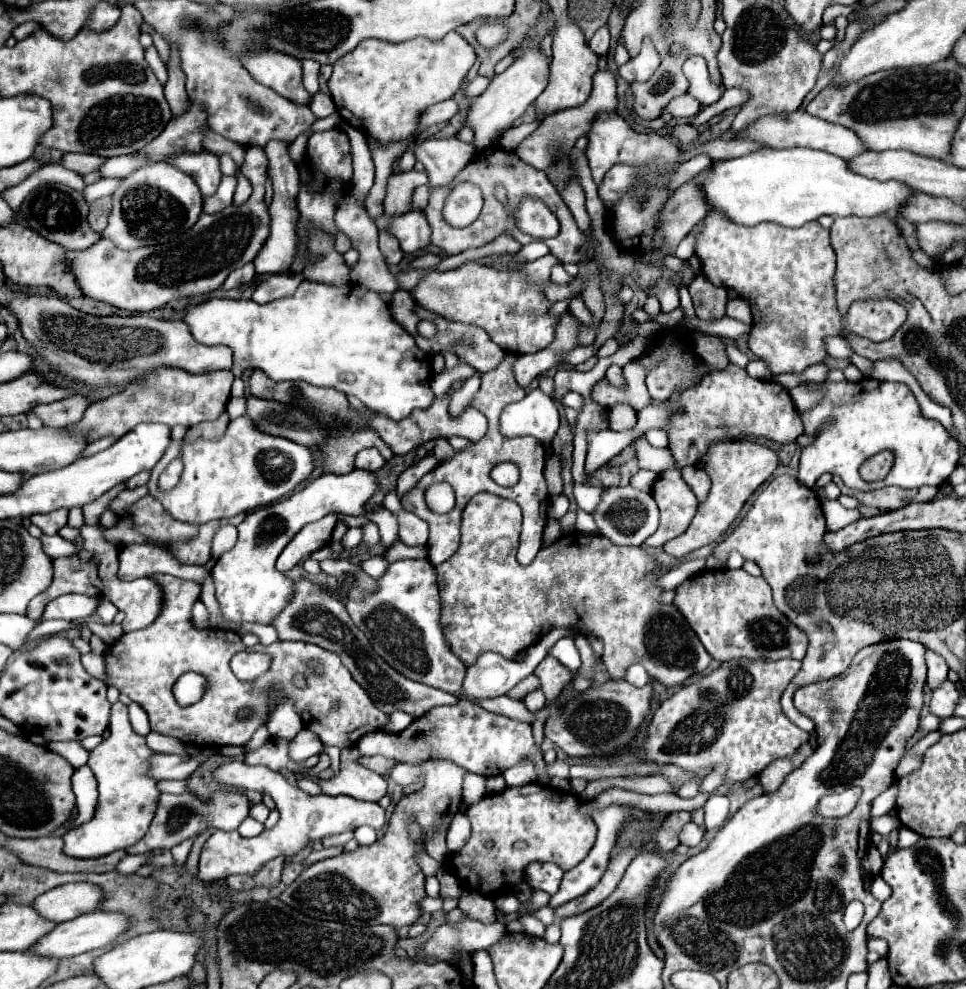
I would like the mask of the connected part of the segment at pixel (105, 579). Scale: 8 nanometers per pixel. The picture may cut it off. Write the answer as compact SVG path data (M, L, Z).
M82 525L80 527L80 535L82 535L82 547L92 551L94 555L100 557L100 565L98 565L98 577L102 579L102 597L108 597L126 617L122 621L122 627L126 633L134 631L134 629L144 629L148 627L156 617L158 611L162 607L162 591L160 587L144 577L144 579L134 579L134 581L122 581L116 575L116 547L112 543L108 543L102 535L102 527L92 527L92 525Z

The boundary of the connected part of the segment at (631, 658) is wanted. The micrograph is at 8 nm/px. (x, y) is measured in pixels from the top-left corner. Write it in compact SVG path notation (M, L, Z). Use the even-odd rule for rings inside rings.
M478 493L478 495L474 495L474 497L468 501L466 509L462 511L462 541L460 541L458 551L456 551L446 563L442 563L442 565L436 567L436 571L438 571L440 599L442 599L442 627L444 627L446 639L448 639L450 645L452 645L452 651L454 651L466 665L474 663L474 661L476 661L482 653L486 653L486 651L500 653L500 655L506 657L506 659L514 659L516 653L526 651L530 645L538 643L544 635L548 635L548 631L552 631L552 629L556 629L556 627L572 627L572 631L576 631L576 633L580 633L580 635L592 635L592 637L600 639L602 645L604 645L602 663L606 665L606 669L608 669L608 673L610 673L610 677L612 677L614 681L624 681L624 675L626 675L628 667L634 665L634 663L642 663L644 669L648 671L648 675L650 675L652 679L658 679L660 683L664 683L664 685L668 685L668 687L674 687L674 685L678 685L678 683L684 683L684 681L686 681L688 677L692 677L694 673L704 671L704 669L710 665L712 657L708 655L708 651L706 651L704 645L700 643L698 635L690 629L690 625L686 623L684 615L678 611L678 607L674 607L674 603L670 603L670 605L660 603L660 593L662 593L662 589L656 585L656 581L658 581L656 573L660 571L662 563L660 563L658 559L654 559L652 555L648 555L642 547L618 547L618 545L610 543L610 539L606 539L606 537L602 537L602 535L584 535L584 533L580 533L580 531L572 531L572 533L568 533L568 535L562 535L562 537L560 537L558 541L554 541L550 547L542 547L542 549L538 551L536 559L534 559L530 565L520 565L520 563L516 563L516 551L518 551L519 546L521 525L522 511L521 508L518 507L518 503L508 501L508 499L504 499L504 497L498 497L498 495L492 495L492 493Z

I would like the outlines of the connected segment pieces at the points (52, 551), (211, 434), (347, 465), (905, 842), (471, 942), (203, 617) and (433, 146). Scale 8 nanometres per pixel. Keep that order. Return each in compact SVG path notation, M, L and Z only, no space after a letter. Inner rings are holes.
M58 534L53 536L43 535L40 541L42 547L44 547L44 553L52 559L78 555L78 547L74 545L74 541L62 539Z
M222 413L216 421L206 421L206 423L200 423L200 425L190 427L188 433L186 433L186 439L188 439L188 441L198 439L198 437L204 437L204 439L218 439L218 437L226 431L228 421L230 421L228 413Z
M360 429L350 435L334 435L334 439L326 439L326 443L320 449L324 473L350 473L354 469L356 455L368 447L376 447L382 453L382 457L386 457L386 461L394 457L390 447L372 429Z
M900 827L900 833L898 833L898 843L896 843L896 847L890 847L890 851L886 853L886 855L890 855L890 853L894 853L894 851L898 851L898 849L902 849L902 847L910 847L910 845L914 845L916 841L918 841L918 833L910 833L906 827Z
M466 919L458 925L444 923L436 929L434 937L420 949L418 955L434 955L438 957L438 961L456 963L454 959L456 949L464 949L468 953L476 949L488 949L494 943L498 943L498 939L502 939L502 935L506 933L508 933L506 925L498 921L494 925L478 923L472 919Z
M201 600L196 601L192 608L192 621L194 626L198 629L204 629L209 626L208 622L209 613L206 606Z
M458 137L424 139L414 147L414 157L420 161L430 177L430 187L450 183L454 175L474 157L474 143L464 143Z

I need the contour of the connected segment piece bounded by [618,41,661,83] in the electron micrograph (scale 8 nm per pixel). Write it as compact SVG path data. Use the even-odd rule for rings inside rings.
M644 41L644 51L638 57L630 59L624 67L620 67L620 77L628 83L634 81L646 81L652 77L652 73L658 69L661 59L649 41Z

